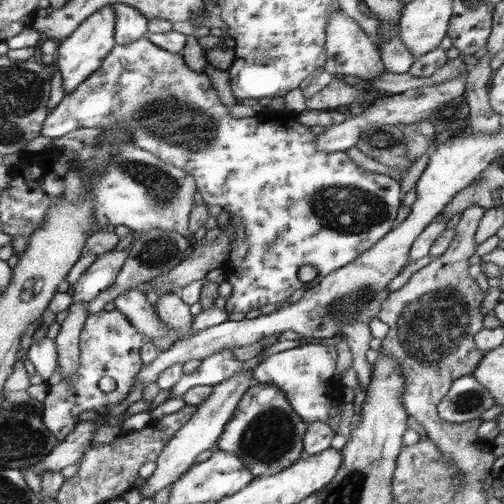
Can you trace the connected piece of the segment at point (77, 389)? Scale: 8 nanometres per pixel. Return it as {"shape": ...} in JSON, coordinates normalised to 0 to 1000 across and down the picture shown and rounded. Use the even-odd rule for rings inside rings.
{"shape":[[[232,613],[220,619],[204,615],[171,629],[157,667],[153,740],[149,746],[123,752],[107,766],[95,766],[91,790],[83,798],[83,835],[115,875],[127,873],[139,857],[147,857],[147,849],[169,825],[210,819],[214,813],[208,810],[214,802],[234,802],[250,790],[262,758],[268,758],[284,728],[278,694],[290,677],[298,677],[317,696],[333,694],[345,679],[335,667],[290,671],[276,663],[268,645]],[[206,746],[226,752],[230,770],[220,778],[206,778],[194,768],[194,756]]]}

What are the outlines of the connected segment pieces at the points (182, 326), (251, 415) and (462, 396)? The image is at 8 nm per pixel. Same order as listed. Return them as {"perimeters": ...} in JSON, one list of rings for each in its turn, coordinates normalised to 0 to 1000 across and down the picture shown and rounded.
{"perimeters":[[[[353,579],[317,587],[308,599],[308,617],[317,635],[351,659],[355,673],[367,673],[385,663],[379,655],[385,627],[377,621],[377,605],[357,591]]],[[[542,758],[500,764],[472,800],[462,831],[431,873],[433,893],[476,905],[504,946],[575,927],[605,903],[603,869],[611,839],[583,817],[558,770]]],[[[940,744],[909,748],[869,802],[877,833],[893,839],[921,839],[952,831],[954,821],[980,806],[980,788]]]]}

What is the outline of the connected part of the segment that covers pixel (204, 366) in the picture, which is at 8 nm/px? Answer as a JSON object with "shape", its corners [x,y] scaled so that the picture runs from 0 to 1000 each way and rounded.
{"shape":[[[458,690],[433,702],[423,702],[399,716],[399,724],[389,738],[361,744],[355,758],[337,772],[337,786],[361,788],[373,772],[387,766],[421,766],[440,758],[444,752],[452,754],[484,726],[488,726],[488,718],[472,718],[464,710]]]}

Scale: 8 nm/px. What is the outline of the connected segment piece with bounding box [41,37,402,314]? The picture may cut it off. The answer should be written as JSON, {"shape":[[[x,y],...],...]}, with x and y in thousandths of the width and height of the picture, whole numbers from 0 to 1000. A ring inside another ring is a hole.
{"shape":[[[292,73],[256,83],[254,87],[234,87],[216,103],[216,109],[206,117],[192,141],[179,147],[177,155],[167,159],[163,167],[141,185],[131,185],[121,204],[117,204],[105,220],[99,222],[95,234],[81,254],[81,270],[101,276],[115,276],[129,270],[137,262],[151,260],[161,254],[216,254],[224,246],[240,246],[248,258],[256,258],[262,266],[262,282],[278,296],[288,296],[290,302],[304,304],[313,315],[331,319],[335,325],[365,337],[377,349],[385,351],[391,365],[391,377],[401,383],[405,403],[413,409],[437,409],[456,427],[456,442],[468,446],[462,456],[462,470],[458,472],[456,500],[452,512],[442,524],[446,538],[446,558],[450,558],[464,575],[450,591],[446,617],[454,623],[460,619],[496,619],[496,615],[516,613],[524,603],[546,603],[550,599],[567,599],[575,593],[587,575],[603,569],[623,569],[655,544],[669,538],[673,532],[685,530],[688,524],[700,520],[708,508],[718,506],[732,492],[738,492],[754,476],[762,474],[772,464],[774,456],[782,452],[782,437],[794,413],[794,397],[798,397],[798,369],[780,357],[774,349],[762,345],[742,345],[718,333],[710,333],[694,313],[687,300],[671,302],[639,302],[623,290],[627,280],[627,266],[619,262],[615,250],[599,246],[587,234],[589,226],[581,226],[571,218],[524,222],[494,230],[488,234],[466,232],[452,226],[452,214],[440,206],[440,198],[433,194],[429,179],[421,175],[413,149],[397,147],[387,135],[379,135],[367,113],[355,107],[333,103],[325,95],[317,95],[306,87],[304,81],[294,79]],[[615,524],[627,528],[633,540],[627,552],[609,565],[595,560],[591,540],[599,528]]]}

